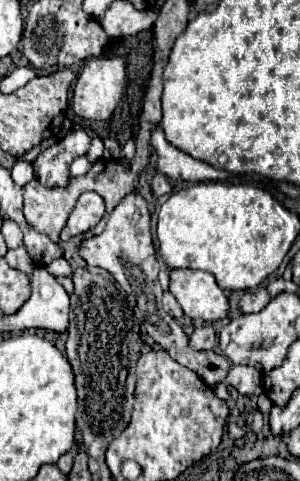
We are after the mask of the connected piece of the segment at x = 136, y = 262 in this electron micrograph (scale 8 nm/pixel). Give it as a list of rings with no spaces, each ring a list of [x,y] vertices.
[[[137,188],[131,194],[127,194],[119,202],[119,206],[111,212],[105,230],[99,236],[85,240],[85,244],[81,246],[81,256],[85,258],[87,264],[101,266],[101,268],[105,268],[113,274],[115,282],[125,290],[129,300],[135,300],[135,308],[133,308],[135,318],[141,320],[147,334],[163,350],[167,350],[173,360],[191,368],[207,386],[215,386],[217,382],[225,380],[231,362],[225,360],[225,356],[221,356],[213,350],[197,352],[197,350],[189,348],[189,344],[187,344],[189,338],[185,336],[181,324],[163,310],[163,306],[161,306],[161,286],[157,282],[159,264],[157,264],[157,258],[155,258],[155,246],[153,246],[149,222],[151,222],[151,218],[149,218],[147,200],[141,196],[141,192]]]

